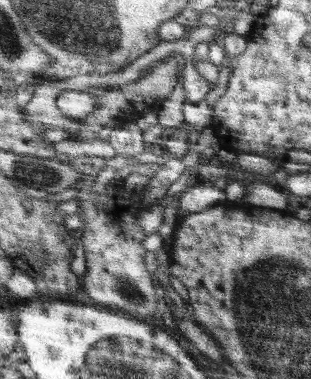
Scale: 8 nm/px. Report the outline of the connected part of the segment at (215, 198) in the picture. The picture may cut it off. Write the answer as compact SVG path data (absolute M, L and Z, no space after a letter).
M195 180L191 186L185 190L180 198L181 207L177 214L177 223L189 214L201 212L205 208L224 202L226 196L224 190L219 190L215 185L204 186Z

